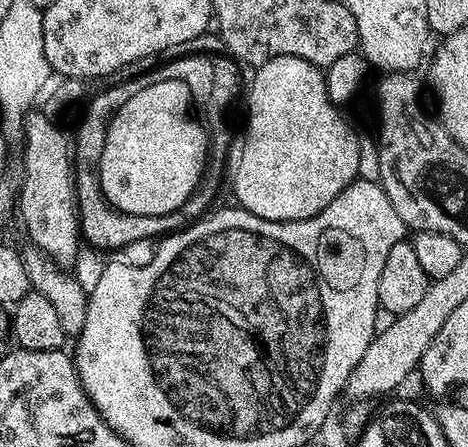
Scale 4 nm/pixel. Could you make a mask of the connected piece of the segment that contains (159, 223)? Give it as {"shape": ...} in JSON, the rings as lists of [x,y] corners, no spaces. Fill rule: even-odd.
{"shape":[[[75,160],[74,176],[76,179],[77,212],[80,214],[80,230],[83,240],[93,248],[101,251],[118,249],[124,245],[130,245],[150,237],[165,236],[171,232],[177,232],[196,220],[203,218],[209,210],[207,188],[200,188],[193,193],[190,200],[183,208],[164,216],[130,216],[117,213],[105,200],[101,191],[99,178],[99,162],[82,162]]]}

